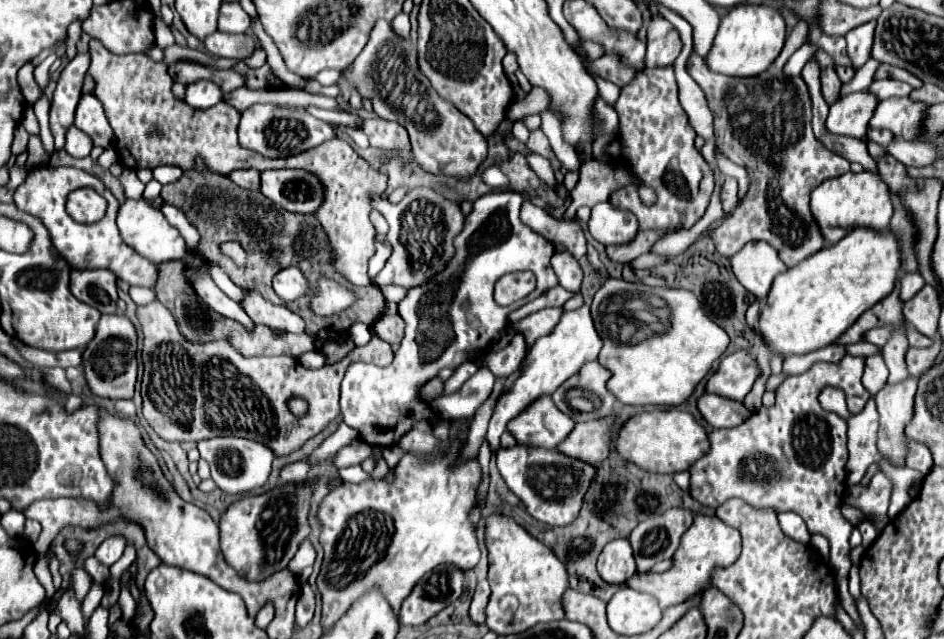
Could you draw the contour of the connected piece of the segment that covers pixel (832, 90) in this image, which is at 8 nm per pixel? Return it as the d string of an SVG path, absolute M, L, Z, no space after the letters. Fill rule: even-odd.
M833 66L821 70L821 94L829 106L841 96L841 80L837 78Z

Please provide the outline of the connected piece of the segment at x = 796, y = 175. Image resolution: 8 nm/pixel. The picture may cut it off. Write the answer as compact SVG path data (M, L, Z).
M691 52L687 60L687 72L689 76L701 86L701 90L707 96L709 108L715 118L715 142L721 148L725 156L741 164L749 174L749 190L737 204L737 208L723 220L721 226L709 232L709 238L713 240L717 252L725 258L731 258L737 254L747 242L751 240L765 240L769 242L777 252L779 258L785 262L787 268L797 266L807 256L815 254L825 246L825 238L821 234L819 224L815 222L811 208L809 208L809 196L811 192L825 180L841 176L849 172L849 162L831 150L827 150L811 130L811 98L807 84L801 76L787 76L781 70L765 70L751 78L735 78L725 74L715 74L709 70L707 62Z

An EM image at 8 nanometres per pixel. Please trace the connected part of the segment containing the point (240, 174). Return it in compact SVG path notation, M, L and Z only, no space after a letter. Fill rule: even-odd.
M233 170L229 178L245 190L259 190L259 174L259 170Z

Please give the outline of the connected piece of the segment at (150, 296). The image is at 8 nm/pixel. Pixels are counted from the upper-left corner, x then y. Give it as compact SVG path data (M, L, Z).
M133 286L129 294L131 294L131 298L133 298L133 302L137 306L145 306L145 304L151 304L151 302L157 300L157 294L151 288L137 288L137 286Z

